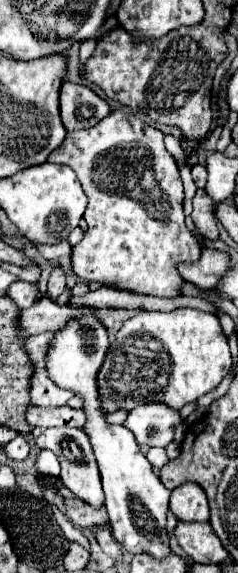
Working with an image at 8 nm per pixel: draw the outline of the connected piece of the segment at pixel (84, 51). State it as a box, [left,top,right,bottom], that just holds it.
[79,39,96,76]

